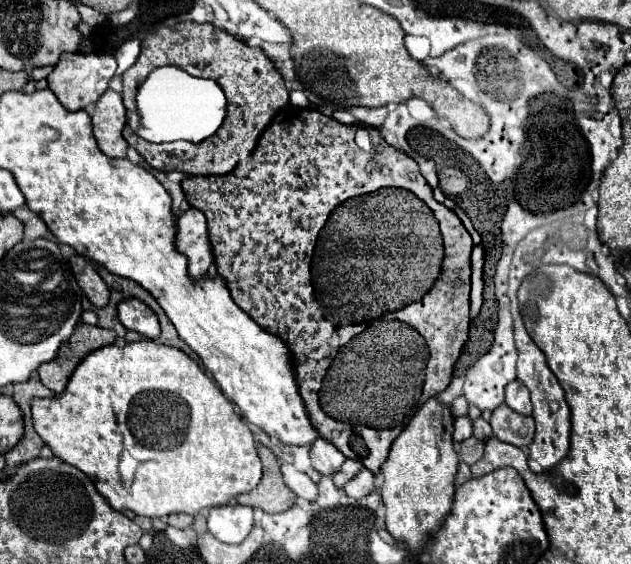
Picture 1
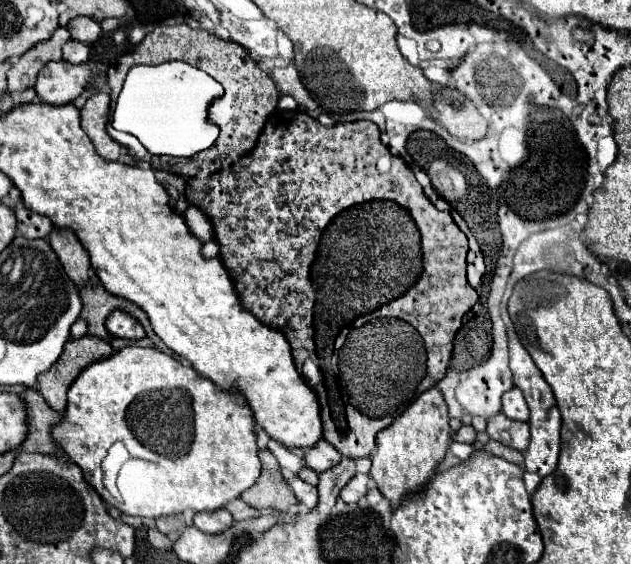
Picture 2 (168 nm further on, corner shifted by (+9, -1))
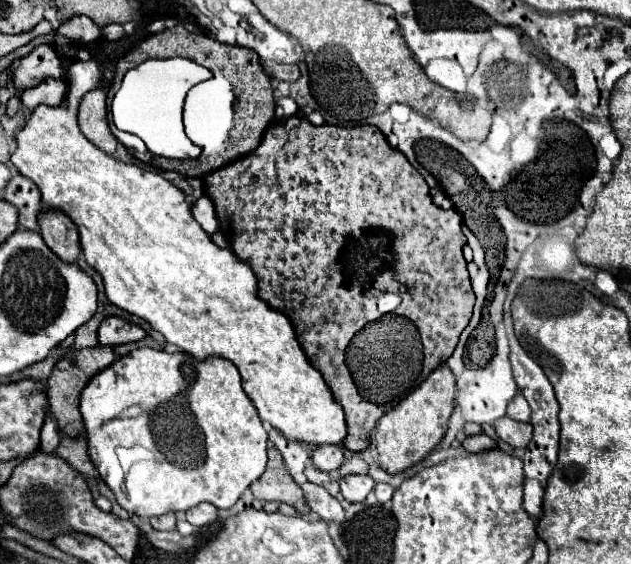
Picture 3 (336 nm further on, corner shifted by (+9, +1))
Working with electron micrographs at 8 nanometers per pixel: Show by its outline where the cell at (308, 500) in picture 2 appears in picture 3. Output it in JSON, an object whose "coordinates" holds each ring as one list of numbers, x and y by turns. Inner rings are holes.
{"coordinates":[[304,483,302,491,304,491,304,497,306,497,310,509,316,515,320,515,326,523,342,523,344,521,342,505,324,487,318,487,318,485,312,485,312,483]]}

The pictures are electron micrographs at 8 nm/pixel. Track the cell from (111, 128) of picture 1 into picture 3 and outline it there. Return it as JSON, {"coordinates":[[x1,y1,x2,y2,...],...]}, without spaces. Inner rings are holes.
{"coordinates":[[102,89,88,91,80,99,78,107,78,125,80,131,98,145,104,153,114,153,116,137,110,133,108,115,106,115,106,93]]}

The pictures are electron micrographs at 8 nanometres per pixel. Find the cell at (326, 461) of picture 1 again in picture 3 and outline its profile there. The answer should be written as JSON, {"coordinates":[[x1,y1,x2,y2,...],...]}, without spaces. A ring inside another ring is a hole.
{"coordinates":[[320,445,314,449,314,455,312,455,314,465,326,473,336,473,342,467,344,459,346,457,338,445]]}

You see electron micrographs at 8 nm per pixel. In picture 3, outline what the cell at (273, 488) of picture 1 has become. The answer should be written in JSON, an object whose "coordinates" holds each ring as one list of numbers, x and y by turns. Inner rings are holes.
{"coordinates":[[274,447,268,451,268,469,262,473,262,477,258,477,250,485,250,489,256,499,284,501,284,503,296,507,302,515,306,515,310,511,300,485,290,477,290,473,282,461,282,455]]}

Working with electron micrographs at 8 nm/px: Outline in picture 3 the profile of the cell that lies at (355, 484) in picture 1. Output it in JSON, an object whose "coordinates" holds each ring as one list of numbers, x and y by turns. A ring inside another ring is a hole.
{"coordinates":[[346,475,346,477,340,477,338,481,340,481,340,493,350,503,364,501,374,487,374,481,370,475]]}

